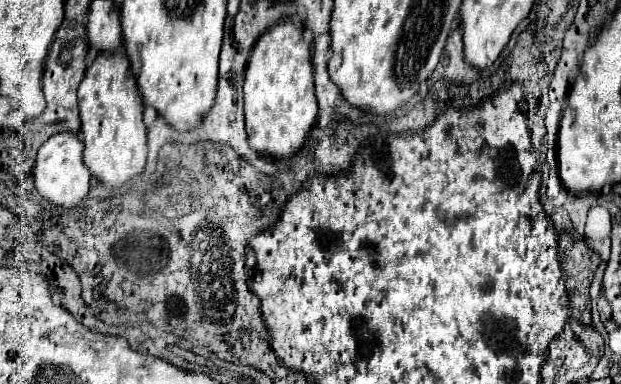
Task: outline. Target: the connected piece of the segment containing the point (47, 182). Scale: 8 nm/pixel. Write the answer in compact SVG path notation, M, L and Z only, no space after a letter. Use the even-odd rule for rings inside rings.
M54 134L38 150L38 158L36 158L32 176L34 176L36 190L50 204L56 204L62 208L76 208L88 196L90 172L82 162L82 150L84 150L82 140L78 136L72 136L72 134Z

